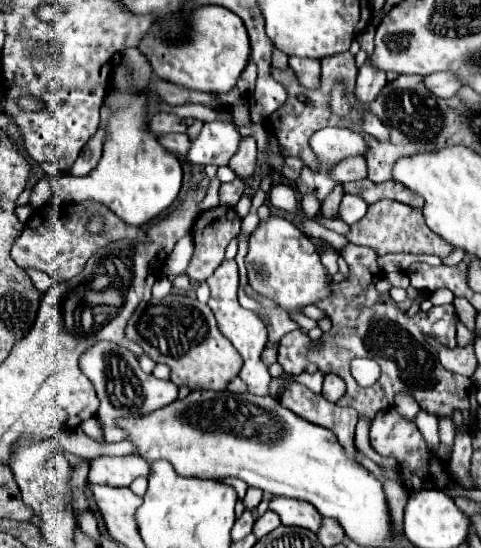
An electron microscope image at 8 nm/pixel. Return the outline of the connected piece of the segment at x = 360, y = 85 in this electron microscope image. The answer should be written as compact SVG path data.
M366 62L360 68L360 72L358 72L358 82L356 82L354 94L356 94L358 102L368 104L368 102L372 102L380 94L384 84L386 84L386 74L376 70L372 64Z

